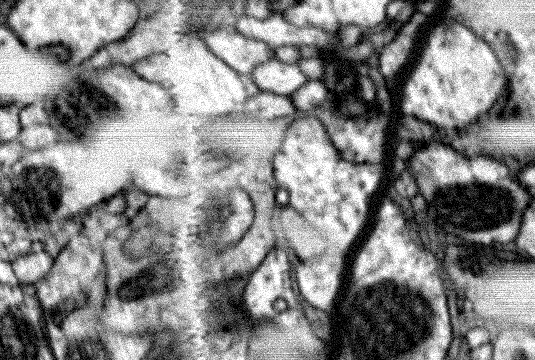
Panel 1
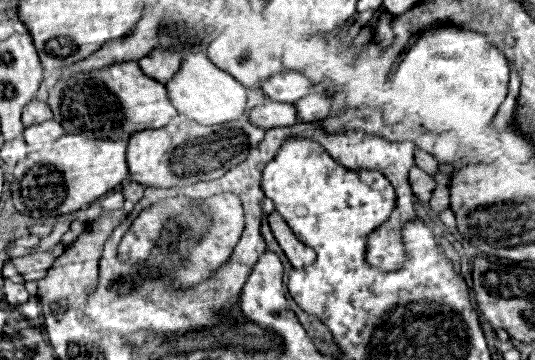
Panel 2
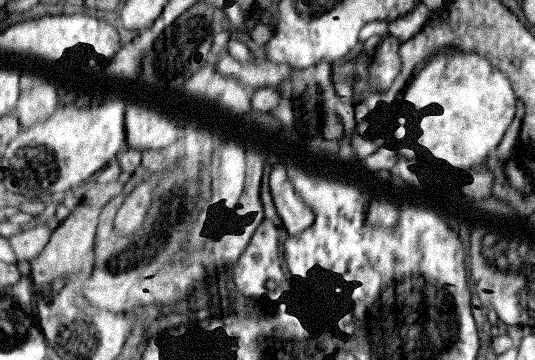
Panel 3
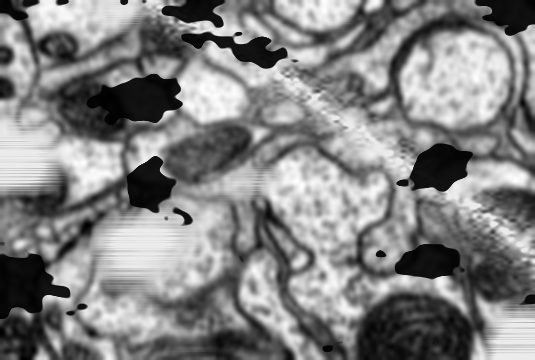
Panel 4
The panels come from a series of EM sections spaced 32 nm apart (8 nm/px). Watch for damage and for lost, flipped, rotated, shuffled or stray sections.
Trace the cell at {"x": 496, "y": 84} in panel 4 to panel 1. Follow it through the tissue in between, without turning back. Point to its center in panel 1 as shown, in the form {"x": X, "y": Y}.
{"x": 440, "y": 73}

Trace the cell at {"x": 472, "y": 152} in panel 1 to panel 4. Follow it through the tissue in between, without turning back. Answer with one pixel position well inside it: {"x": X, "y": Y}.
{"x": 480, "y": 144}

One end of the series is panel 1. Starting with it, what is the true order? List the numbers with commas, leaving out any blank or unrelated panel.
1, 3, 2, 4

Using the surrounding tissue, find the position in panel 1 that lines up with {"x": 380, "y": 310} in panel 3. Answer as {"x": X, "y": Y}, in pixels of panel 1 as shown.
{"x": 355, "y": 311}

